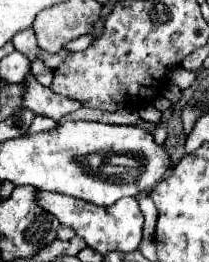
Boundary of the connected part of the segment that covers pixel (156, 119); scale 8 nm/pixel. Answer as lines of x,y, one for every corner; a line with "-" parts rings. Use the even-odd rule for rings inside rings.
145,104
141,110
139,110
139,116
147,122
153,122
153,124
159,124
161,122
161,112
153,106
153,104

